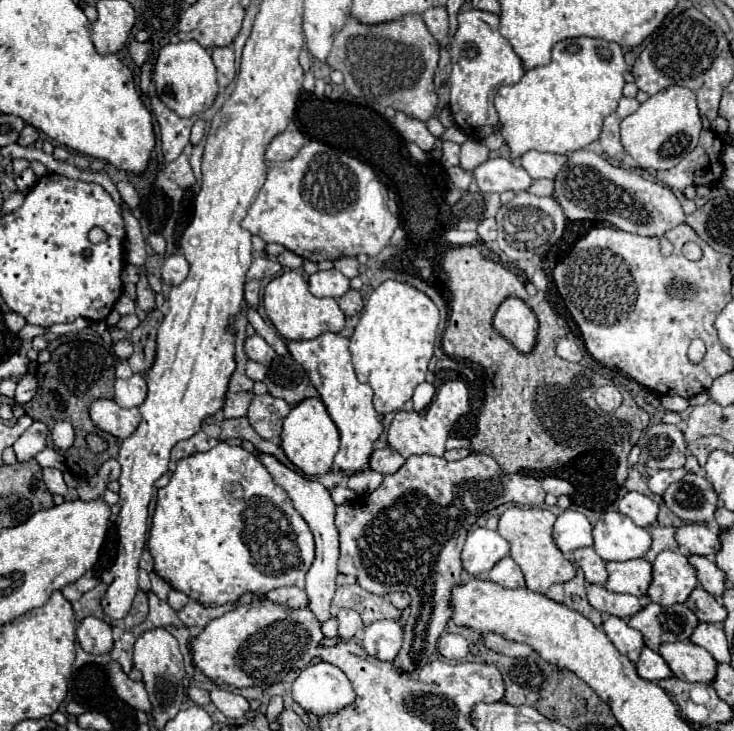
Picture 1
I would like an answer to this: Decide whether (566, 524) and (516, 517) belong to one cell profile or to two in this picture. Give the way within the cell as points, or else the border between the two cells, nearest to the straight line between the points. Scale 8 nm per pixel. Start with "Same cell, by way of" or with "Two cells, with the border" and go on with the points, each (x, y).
Two cells, with the border (557, 514), (557, 520), (553, 527), (554, 542), (556, 542), (556, 546), (558, 546), (558, 548), (566, 556), (568, 556)

